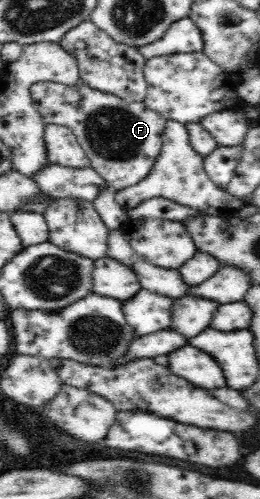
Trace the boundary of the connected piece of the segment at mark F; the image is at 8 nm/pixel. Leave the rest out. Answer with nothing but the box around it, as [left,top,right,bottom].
[31,81,166,192]

